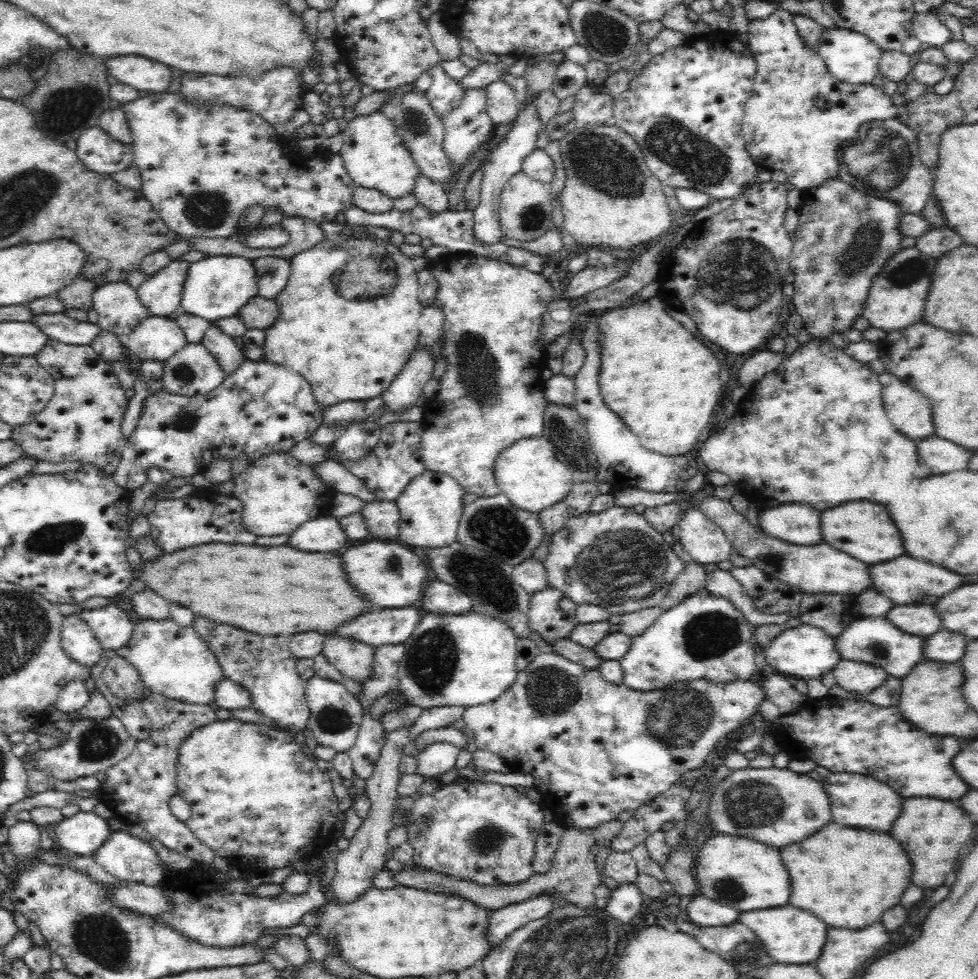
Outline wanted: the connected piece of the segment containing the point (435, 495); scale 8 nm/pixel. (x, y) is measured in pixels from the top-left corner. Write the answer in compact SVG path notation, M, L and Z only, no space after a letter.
M424 470L422 475L416 476L405 487L401 496L394 502L400 514L398 540L410 546L420 546L420 548L446 548L457 540L457 528L459 520L463 514L462 497L465 493L452 476L447 476L443 472L432 472Z

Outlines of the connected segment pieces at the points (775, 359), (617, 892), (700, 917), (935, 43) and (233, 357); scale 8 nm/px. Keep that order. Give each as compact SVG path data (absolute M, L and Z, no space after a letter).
M766 348L764 351L758 351L752 358L744 362L740 368L740 384L746 389L750 389L754 382L758 382L768 372L772 372L786 358L785 351L772 352Z
M635 883L621 884L611 891L610 897L602 907L614 921L630 922L642 908L642 893Z
M695 894L687 905L690 922L698 926L726 926L738 920L738 910L712 902L702 894Z
M914 12L912 19L910 28L920 41L919 52L928 47L940 49L942 44L946 44L951 39L950 30L942 22L939 22L931 12Z
M210 325L205 330L201 342L217 360L218 366L224 373L224 378L230 376L244 361L245 357L241 348L234 343L234 339L222 333L218 327Z

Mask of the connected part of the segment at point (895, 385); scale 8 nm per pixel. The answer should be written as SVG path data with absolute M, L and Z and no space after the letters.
M888 372L879 375L879 383L886 414L899 433L912 440L934 434L930 403L921 392Z

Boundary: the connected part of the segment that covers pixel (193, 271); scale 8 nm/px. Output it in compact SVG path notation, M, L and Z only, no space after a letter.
M210 255L196 262L190 262L186 270L179 307L187 315L199 316L211 323L222 318L236 317L242 304L246 304L246 300L257 295L258 287L250 256L242 258Z

